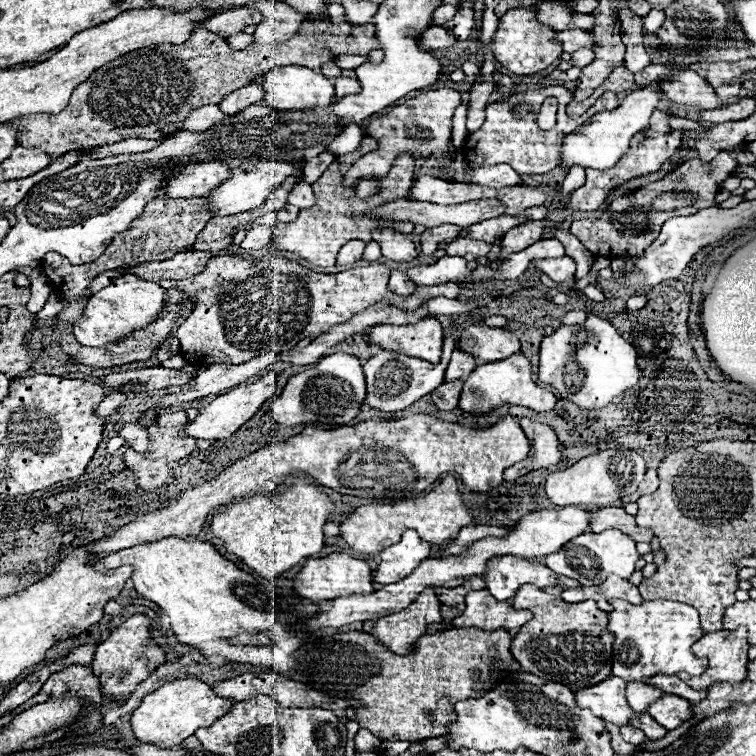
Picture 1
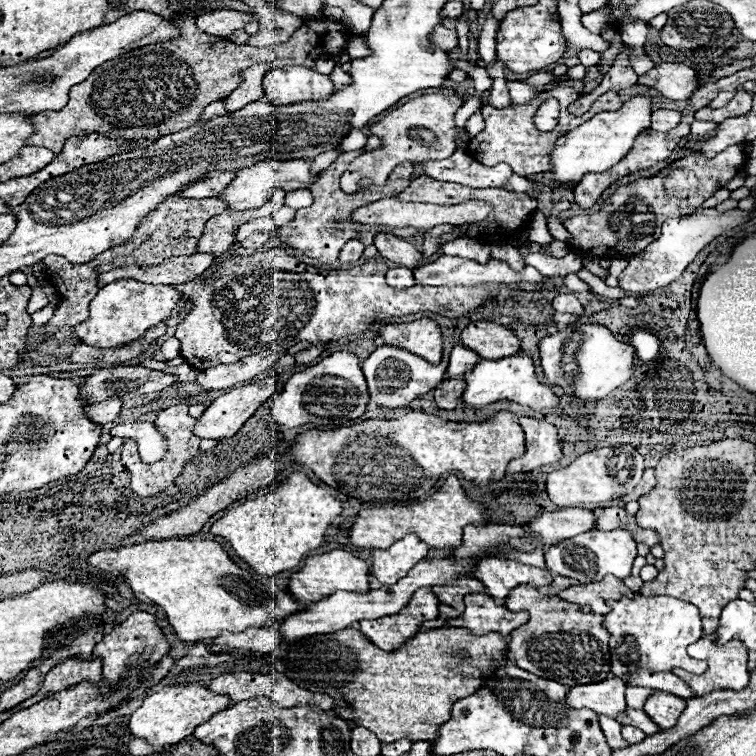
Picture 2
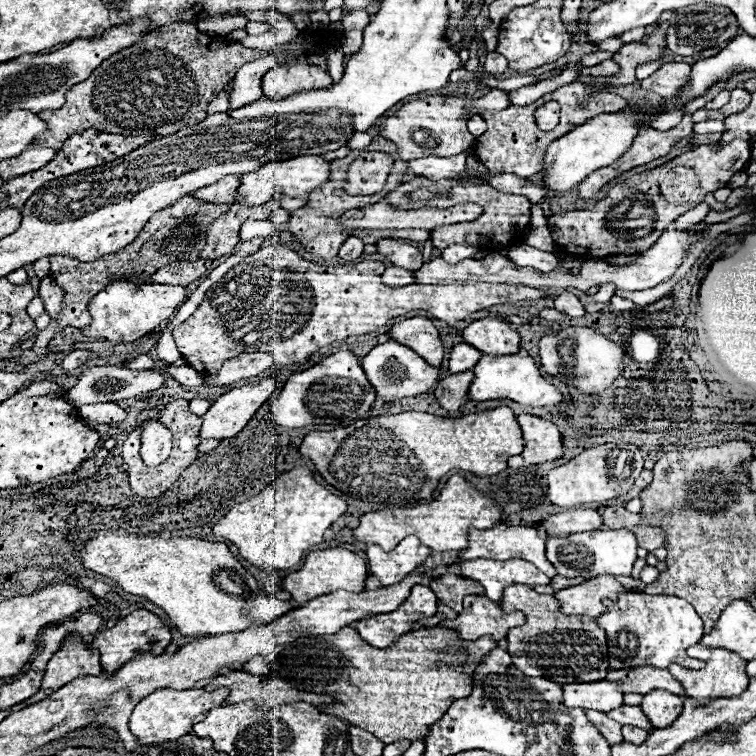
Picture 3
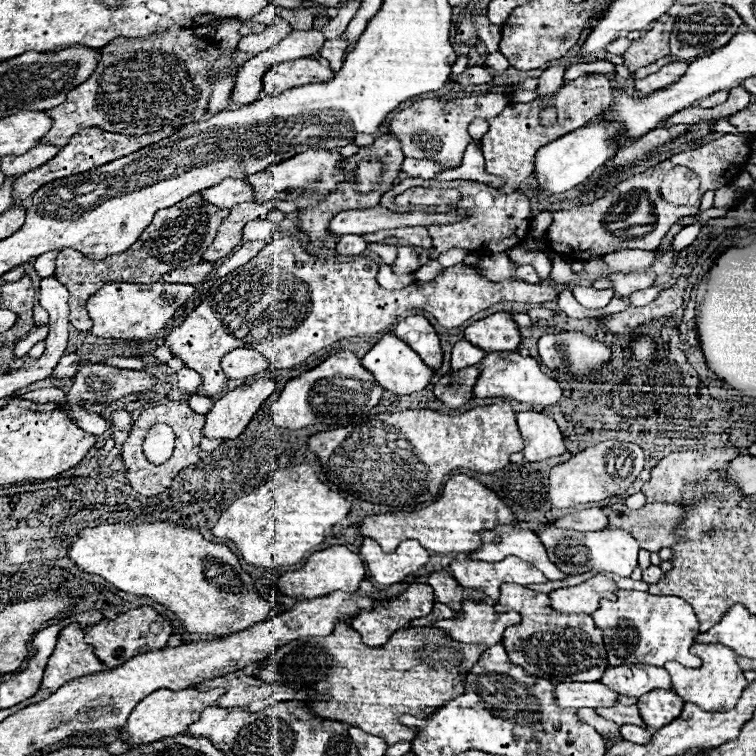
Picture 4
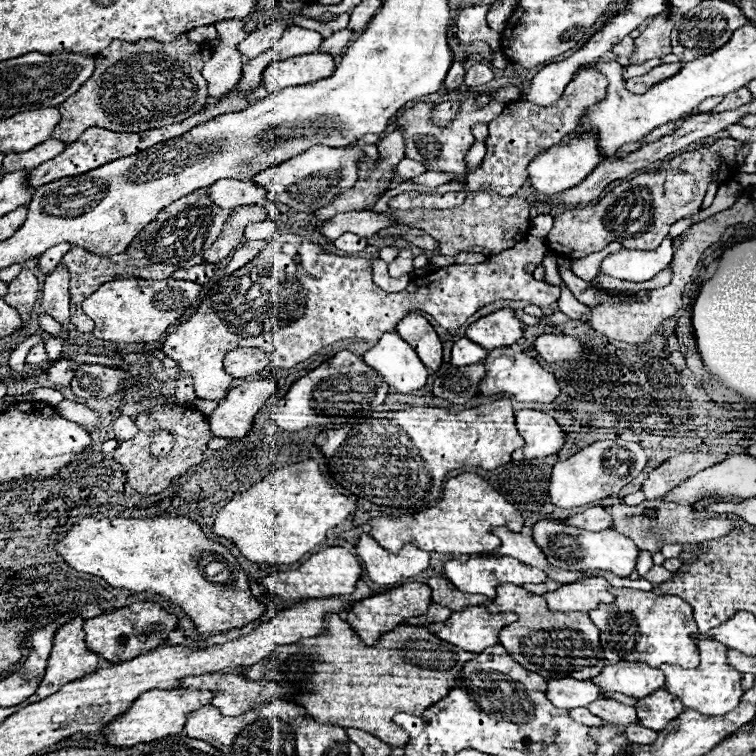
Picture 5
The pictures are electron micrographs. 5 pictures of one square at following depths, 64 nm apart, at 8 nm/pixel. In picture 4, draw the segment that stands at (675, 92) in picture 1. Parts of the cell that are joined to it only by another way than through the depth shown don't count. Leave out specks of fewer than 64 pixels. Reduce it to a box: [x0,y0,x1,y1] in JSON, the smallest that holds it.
[636,62,688,94]

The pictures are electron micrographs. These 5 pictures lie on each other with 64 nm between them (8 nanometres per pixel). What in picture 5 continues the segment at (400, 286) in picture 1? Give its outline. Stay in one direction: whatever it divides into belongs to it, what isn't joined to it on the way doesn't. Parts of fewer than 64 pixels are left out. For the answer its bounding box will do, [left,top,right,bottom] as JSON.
[372,260,410,292]

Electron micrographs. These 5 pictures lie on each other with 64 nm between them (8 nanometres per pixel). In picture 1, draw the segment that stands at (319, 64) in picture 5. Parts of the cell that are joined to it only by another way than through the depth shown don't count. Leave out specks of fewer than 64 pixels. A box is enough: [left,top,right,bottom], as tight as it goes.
[264,66,334,110]

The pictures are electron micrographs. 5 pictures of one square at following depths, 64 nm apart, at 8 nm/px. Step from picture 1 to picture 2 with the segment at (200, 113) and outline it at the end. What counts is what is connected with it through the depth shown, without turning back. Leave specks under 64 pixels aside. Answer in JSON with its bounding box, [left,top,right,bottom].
[200,100,228,124]

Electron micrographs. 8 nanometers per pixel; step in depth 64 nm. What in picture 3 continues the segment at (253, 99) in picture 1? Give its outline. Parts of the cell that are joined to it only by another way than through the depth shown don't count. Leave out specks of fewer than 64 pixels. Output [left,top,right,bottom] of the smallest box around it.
[230,52,294,108]

